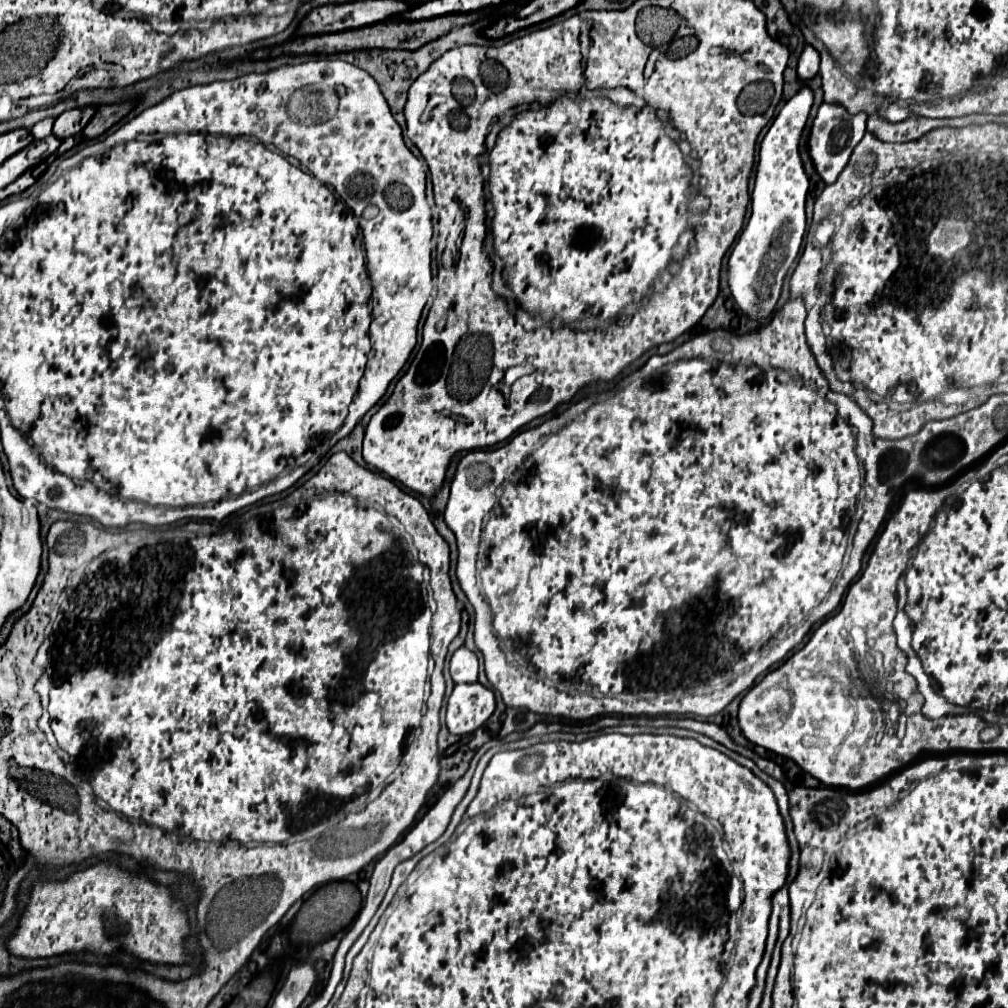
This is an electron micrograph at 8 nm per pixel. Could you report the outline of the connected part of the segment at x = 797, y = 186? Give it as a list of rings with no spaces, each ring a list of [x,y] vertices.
[[[803,86],[773,120],[759,148],[753,188],[753,214],[727,262],[727,282],[739,308],[757,320],[769,318],[781,294],[783,278],[797,258],[805,234],[805,196],[809,178],[799,158],[799,138],[809,118],[813,92]]]

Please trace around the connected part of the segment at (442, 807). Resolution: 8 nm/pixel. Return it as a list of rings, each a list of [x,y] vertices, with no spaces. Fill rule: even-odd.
[[[475,764],[469,768],[469,772],[463,778],[459,778],[449,790],[445,790],[445,794],[439,798],[439,802],[419,822],[413,824],[413,828],[403,836],[401,842],[397,842],[397,844],[401,844],[401,862],[415,856],[417,852],[421,852],[427,844],[435,842],[447,830],[453,810],[463,800],[467,788],[469,788],[473,770],[475,770]]]

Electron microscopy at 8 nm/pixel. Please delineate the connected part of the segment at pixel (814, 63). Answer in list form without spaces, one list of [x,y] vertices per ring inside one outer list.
[[[805,46],[801,58],[799,58],[799,66],[797,66],[797,78],[801,82],[809,82],[811,78],[815,78],[819,72],[819,54],[815,48]]]

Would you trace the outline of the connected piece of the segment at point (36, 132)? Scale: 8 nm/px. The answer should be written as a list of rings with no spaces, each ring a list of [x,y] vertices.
[[[43,118],[41,122],[37,122],[37,124],[31,128],[35,140],[43,140],[45,136],[49,136],[51,130],[53,130],[53,122],[55,122],[55,118]]]

